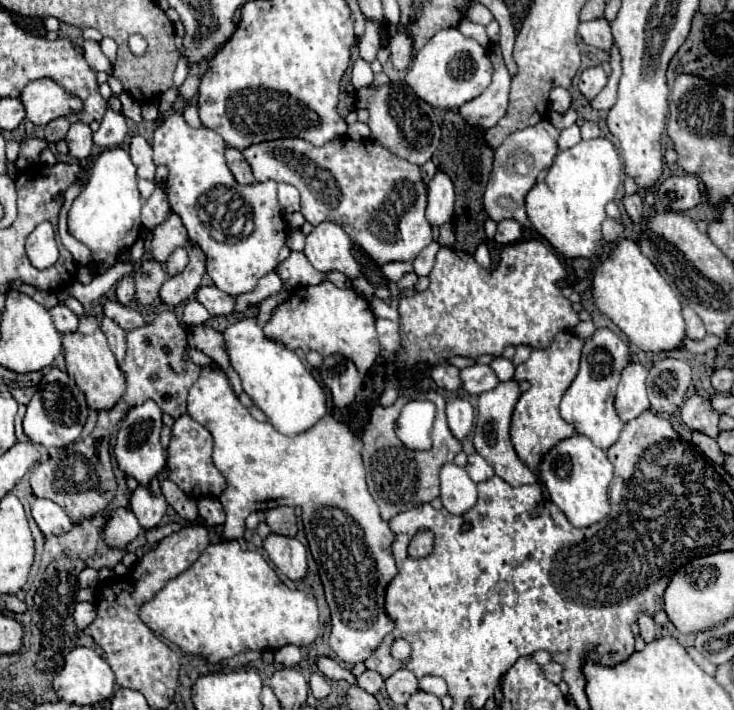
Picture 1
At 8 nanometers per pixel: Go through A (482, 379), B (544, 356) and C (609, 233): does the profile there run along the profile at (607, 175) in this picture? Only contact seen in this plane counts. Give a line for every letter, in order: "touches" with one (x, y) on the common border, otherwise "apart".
A: apart
B: apart
C: touches (600, 228)

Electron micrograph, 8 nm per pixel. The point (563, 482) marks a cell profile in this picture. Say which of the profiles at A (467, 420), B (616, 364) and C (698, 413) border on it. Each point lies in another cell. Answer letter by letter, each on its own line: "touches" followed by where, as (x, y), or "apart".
A: apart
B: touches (591, 441)
C: apart

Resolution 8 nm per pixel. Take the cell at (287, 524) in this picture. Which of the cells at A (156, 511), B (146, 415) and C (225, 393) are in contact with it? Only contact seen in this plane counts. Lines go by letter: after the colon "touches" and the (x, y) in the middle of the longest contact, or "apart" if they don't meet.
A: apart
B: apart
C: touches (280, 506)

